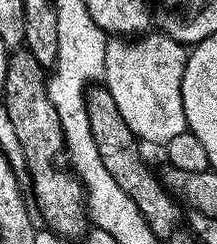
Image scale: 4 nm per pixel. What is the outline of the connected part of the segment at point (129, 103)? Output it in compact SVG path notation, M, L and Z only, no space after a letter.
M143 34L132 40L110 39L106 48L103 84L139 141L144 145L166 146L169 138L177 138L177 134L188 131L181 84L189 52L171 36L155 35Z

